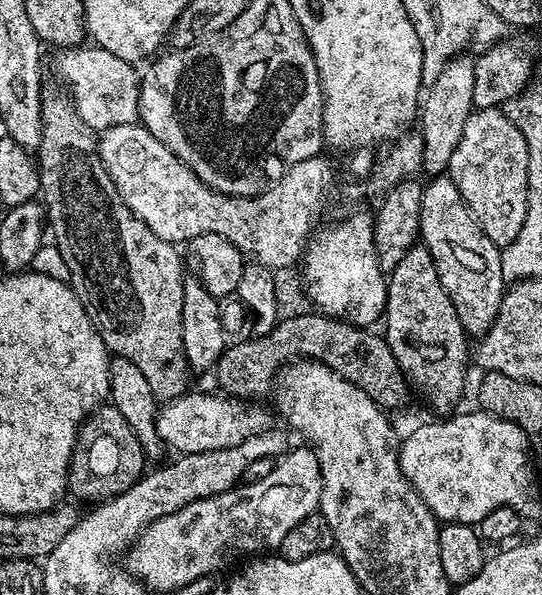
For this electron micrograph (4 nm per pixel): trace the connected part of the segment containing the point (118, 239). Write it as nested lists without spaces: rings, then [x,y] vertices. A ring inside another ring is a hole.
[[[44,92],[43,102],[40,109],[41,137],[39,148],[37,150],[37,164],[39,166],[39,187],[41,190],[41,201],[45,206],[45,221],[49,226],[49,233],[53,236],[53,244],[61,251],[61,259],[65,259],[65,267],[69,267],[69,282],[71,290],[77,295],[77,299],[81,303],[81,307],[85,307],[85,315],[89,315],[89,319],[95,325],[95,329],[101,335],[101,339],[107,345],[108,350],[116,357],[124,357],[129,359],[129,363],[134,363],[141,371],[141,375],[145,375],[145,379],[149,379],[149,387],[153,387],[153,395],[160,402],[166,403],[175,397],[180,397],[183,393],[188,392],[187,373],[189,374],[189,366],[185,355],[183,354],[183,340],[181,339],[181,299],[183,298],[183,279],[185,270],[183,270],[183,261],[179,258],[179,253],[174,244],[165,239],[161,239],[157,235],[153,235],[153,231],[149,231],[149,227],[145,227],[145,223],[141,223],[141,219],[137,219],[137,215],[133,215],[131,208],[124,203],[123,198],[115,190],[115,185],[111,181],[107,168],[103,166],[103,161],[99,158],[97,148],[97,133],[86,125],[85,120],[81,119],[75,111],[75,104],[72,103],[70,96],[66,92],[51,93]]]

